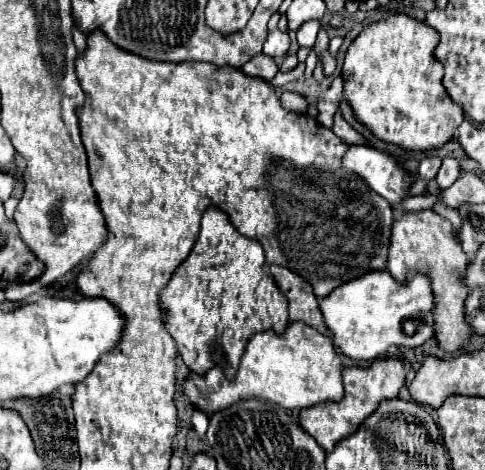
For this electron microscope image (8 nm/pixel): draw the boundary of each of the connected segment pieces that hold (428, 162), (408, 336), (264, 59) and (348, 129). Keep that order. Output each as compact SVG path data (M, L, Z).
M423 157L423 159L419 161L417 175L419 175L421 179L431 181L431 179L437 175L439 167L441 167L441 159L439 159L439 157Z
M387 271L357 277L319 301L319 309L333 335L333 345L355 361L385 357L387 347L419 347L433 337L433 293L427 275L411 273L409 283L395 281Z
M257 55L257 57L253 57L249 63L243 65L243 73L245 73L245 75L261 77L261 79L265 79L265 81L271 81L277 71L279 71L279 67L277 67L275 61L269 59L267 55Z
M337 111L337 115L335 115L335 125L333 125L333 133L337 133L337 137L339 139L343 139L345 143L349 143L349 145L363 145L365 143L365 139L341 117L341 113Z

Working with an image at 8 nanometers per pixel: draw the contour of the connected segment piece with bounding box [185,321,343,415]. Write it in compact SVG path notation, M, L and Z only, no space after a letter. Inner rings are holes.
M295 321L287 325L283 335L275 335L273 331L253 335L233 381L225 379L221 365L213 367L213 377L189 375L185 381L185 397L193 407L199 407L207 415L249 397L273 401L283 409L305 409L325 401L339 401L343 397L341 371L343 363L339 353L331 347L331 341L309 325Z

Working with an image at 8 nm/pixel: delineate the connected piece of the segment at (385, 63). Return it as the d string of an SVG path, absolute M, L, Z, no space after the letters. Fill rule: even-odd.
M391 15L365 27L359 37L349 45L341 67L343 97L351 105L353 117L361 125L365 125L377 139L399 145L407 151L439 149L453 139L455 129L465 119L465 115L463 109L451 101L441 83L443 67L433 57L433 49L437 47L437 43L439 35L429 25L407 15Z

